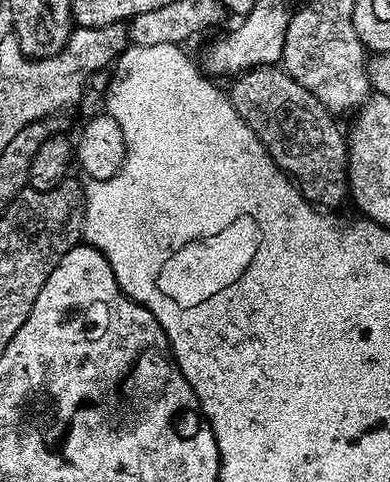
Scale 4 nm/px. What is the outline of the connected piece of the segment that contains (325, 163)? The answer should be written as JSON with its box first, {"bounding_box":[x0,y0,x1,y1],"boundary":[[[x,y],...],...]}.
{"bounding_box":[229,65,349,208],"boundary":[[[278,65],[257,66],[246,74],[238,75],[235,82],[229,86],[229,97],[233,108],[253,128],[253,132],[261,140],[261,144],[267,148],[267,155],[279,165],[280,170],[287,173],[296,186],[303,191],[303,197],[308,202],[319,208],[335,208],[349,198],[349,187],[347,185],[347,140],[344,127],[339,127],[336,115],[327,109],[309,88],[297,84],[286,70]]]}

